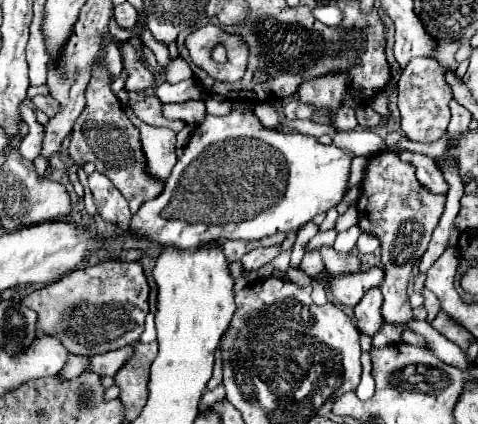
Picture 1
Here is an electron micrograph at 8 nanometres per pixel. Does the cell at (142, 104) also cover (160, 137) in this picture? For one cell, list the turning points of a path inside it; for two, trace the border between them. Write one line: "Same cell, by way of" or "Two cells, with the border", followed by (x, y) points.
Two cells, with the border (129, 105), (142, 122), (156, 128), (169, 128), (177, 133)

